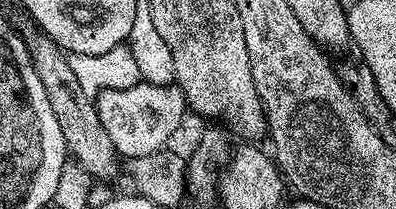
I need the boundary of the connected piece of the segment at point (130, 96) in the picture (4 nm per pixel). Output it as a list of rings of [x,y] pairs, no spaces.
[[[139,80],[132,88],[104,90],[97,95],[96,105],[100,124],[123,159],[133,160],[159,153],[162,146],[182,126],[182,117],[188,114],[186,98],[178,85],[157,86]]]

